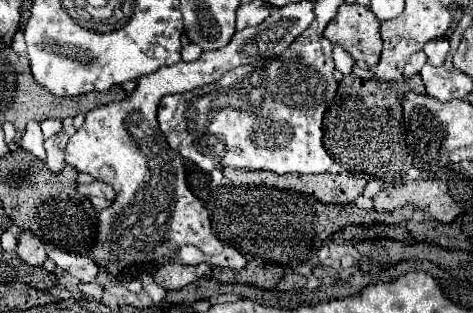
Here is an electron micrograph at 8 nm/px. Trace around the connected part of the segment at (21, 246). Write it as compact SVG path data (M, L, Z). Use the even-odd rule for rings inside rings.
M23 232L19 236L19 244L17 244L17 256L21 260L25 260L29 266L43 266L45 260L47 260L47 252L45 252L45 244L29 234L29 232Z

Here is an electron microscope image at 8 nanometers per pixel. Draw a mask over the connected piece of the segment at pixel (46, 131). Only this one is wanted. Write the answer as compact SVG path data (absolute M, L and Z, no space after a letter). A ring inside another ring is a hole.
M43 120L41 130L43 130L43 136L49 138L49 136L53 136L53 134L63 130L63 122L61 120Z

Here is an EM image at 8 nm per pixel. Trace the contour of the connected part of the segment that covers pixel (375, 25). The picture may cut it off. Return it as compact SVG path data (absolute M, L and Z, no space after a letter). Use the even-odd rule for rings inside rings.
M343 2L333 22L325 28L325 38L343 46L355 62L365 62L369 66L379 62L383 44L379 36L379 20L361 4Z

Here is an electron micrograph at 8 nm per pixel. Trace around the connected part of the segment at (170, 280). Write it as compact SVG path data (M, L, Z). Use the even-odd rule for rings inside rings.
M167 262L163 264L157 274L155 274L155 282L165 288L165 290L181 290L183 286L195 282L197 278L201 278L205 272L209 272L211 268L207 264L197 264L197 266L187 266L183 262Z

